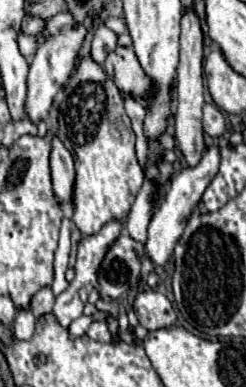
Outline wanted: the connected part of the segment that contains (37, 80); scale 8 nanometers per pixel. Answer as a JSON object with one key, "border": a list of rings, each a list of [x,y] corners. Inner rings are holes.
{"border":[[[88,23],[70,27],[70,29],[62,29],[60,33],[48,37],[48,41],[44,41],[44,45],[38,47],[36,57],[30,65],[30,73],[28,73],[28,97],[26,97],[26,105],[24,105],[26,115],[32,123],[38,125],[40,121],[48,119],[52,103],[54,103],[54,95],[58,95],[58,91],[62,89],[62,83],[68,81],[68,77],[74,69],[74,61],[82,47],[86,31],[88,31]]]}

